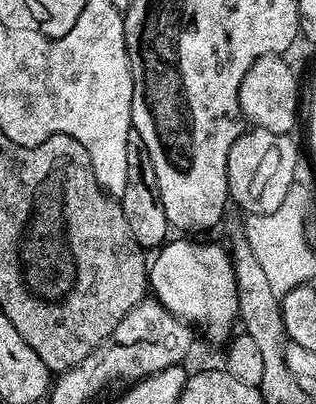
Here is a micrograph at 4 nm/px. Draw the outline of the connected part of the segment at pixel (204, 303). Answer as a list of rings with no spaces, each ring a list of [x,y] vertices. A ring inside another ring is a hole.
[[[188,237],[176,238],[180,239],[165,242],[155,252],[156,260],[151,260],[148,268],[151,294],[156,302],[197,332],[204,331],[210,342],[227,344],[238,323],[238,297],[229,248],[216,243],[191,243]]]

